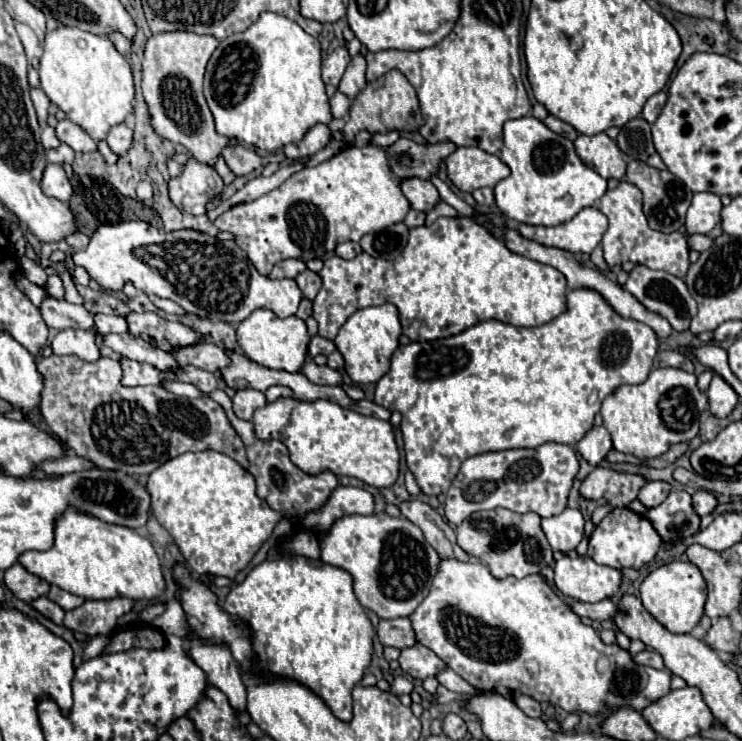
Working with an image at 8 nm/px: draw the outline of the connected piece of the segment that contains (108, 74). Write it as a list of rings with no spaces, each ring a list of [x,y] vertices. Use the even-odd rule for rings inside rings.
[[[59,26],[45,34],[43,56],[39,64],[41,90],[51,104],[67,114],[71,122],[81,126],[95,142],[105,140],[109,130],[123,124],[133,112],[135,84],[131,66],[121,56],[107,36],[97,36],[79,28]]]

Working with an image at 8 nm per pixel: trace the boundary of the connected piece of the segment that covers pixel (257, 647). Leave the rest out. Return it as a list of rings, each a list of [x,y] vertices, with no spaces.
[[[305,556],[265,560],[229,592],[223,610],[237,616],[239,622],[243,622],[251,630],[251,650],[255,656],[251,672],[265,678],[285,678],[303,684],[329,706],[335,718],[343,722],[349,722],[353,718],[351,690],[361,682],[367,666],[371,664],[375,630],[353,592],[353,580],[349,572]]]

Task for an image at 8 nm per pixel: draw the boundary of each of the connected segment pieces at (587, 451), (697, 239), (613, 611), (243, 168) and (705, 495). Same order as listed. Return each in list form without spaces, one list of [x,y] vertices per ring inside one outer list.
[[[593,426],[593,428],[583,436],[583,440],[579,440],[579,442],[575,444],[575,450],[577,450],[591,466],[597,466],[597,464],[609,454],[609,450],[613,450],[609,430],[603,428],[603,426]]]
[[[693,234],[693,236],[689,236],[689,246],[691,246],[693,250],[697,250],[697,252],[709,250],[711,244],[713,244],[713,238],[709,238],[709,236],[701,236],[701,234]]]
[[[601,600],[601,602],[595,602],[595,604],[585,604],[585,602],[577,602],[573,606],[573,612],[577,616],[587,616],[591,620],[611,620],[617,616],[619,608],[613,600]]]
[[[241,144],[227,146],[221,156],[227,162],[227,166],[235,172],[235,176],[245,176],[261,168],[261,156],[255,150],[245,148]]]
[[[697,490],[693,494],[693,508],[699,516],[705,516],[705,514],[711,514],[715,508],[717,508],[717,498],[707,492],[707,490]]]

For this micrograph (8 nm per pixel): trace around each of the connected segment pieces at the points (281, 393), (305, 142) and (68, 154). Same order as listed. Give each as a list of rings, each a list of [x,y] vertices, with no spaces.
[[[271,386],[267,392],[267,402],[273,402],[277,398],[287,398],[287,396],[293,396],[293,390],[291,388],[285,388],[285,386]]]
[[[315,124],[301,142],[297,144],[287,144],[283,148],[285,156],[289,160],[295,160],[295,158],[301,158],[301,156],[313,156],[317,154],[321,148],[325,148],[331,140],[331,130],[327,124]]]
[[[61,144],[59,148],[47,150],[47,160],[55,162],[55,164],[65,164],[65,162],[73,162],[75,160],[75,150],[71,150],[67,144]]]

